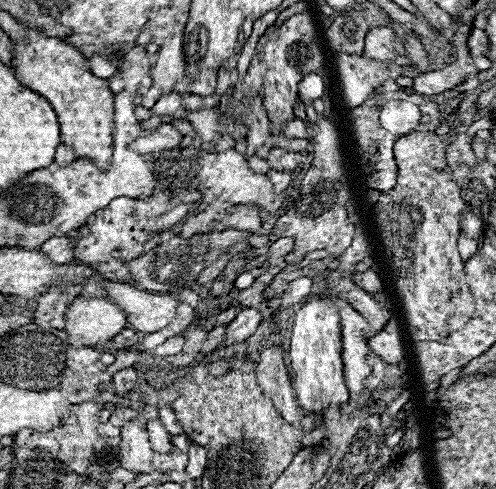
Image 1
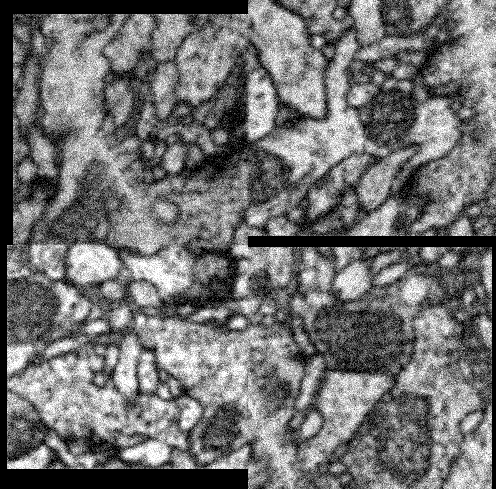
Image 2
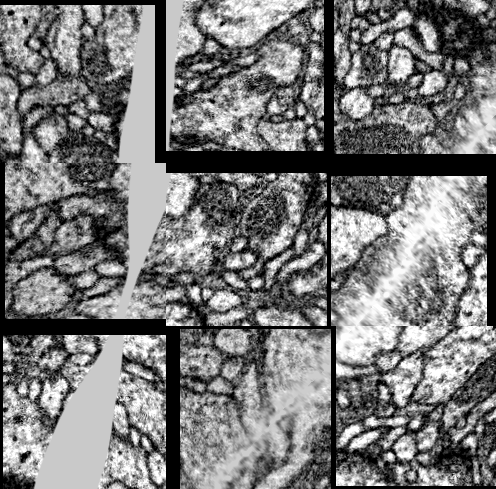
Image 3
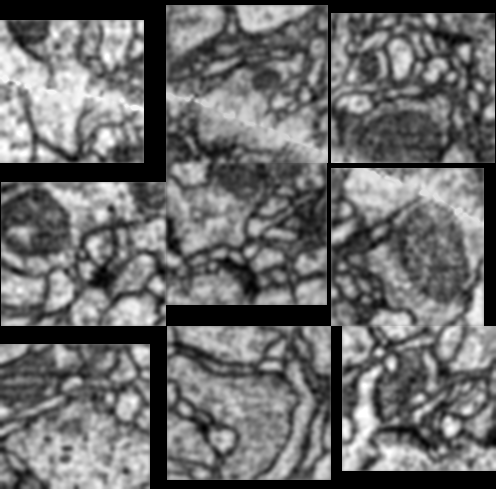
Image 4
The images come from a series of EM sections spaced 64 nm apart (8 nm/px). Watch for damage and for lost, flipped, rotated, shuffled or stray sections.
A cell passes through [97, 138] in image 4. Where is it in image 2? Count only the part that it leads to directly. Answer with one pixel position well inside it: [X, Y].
[359, 94]

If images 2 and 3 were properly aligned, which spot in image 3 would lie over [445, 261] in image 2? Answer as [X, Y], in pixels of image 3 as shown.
[444, 95]

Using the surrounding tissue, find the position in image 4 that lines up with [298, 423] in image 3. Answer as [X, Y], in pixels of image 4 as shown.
[351, 399]

